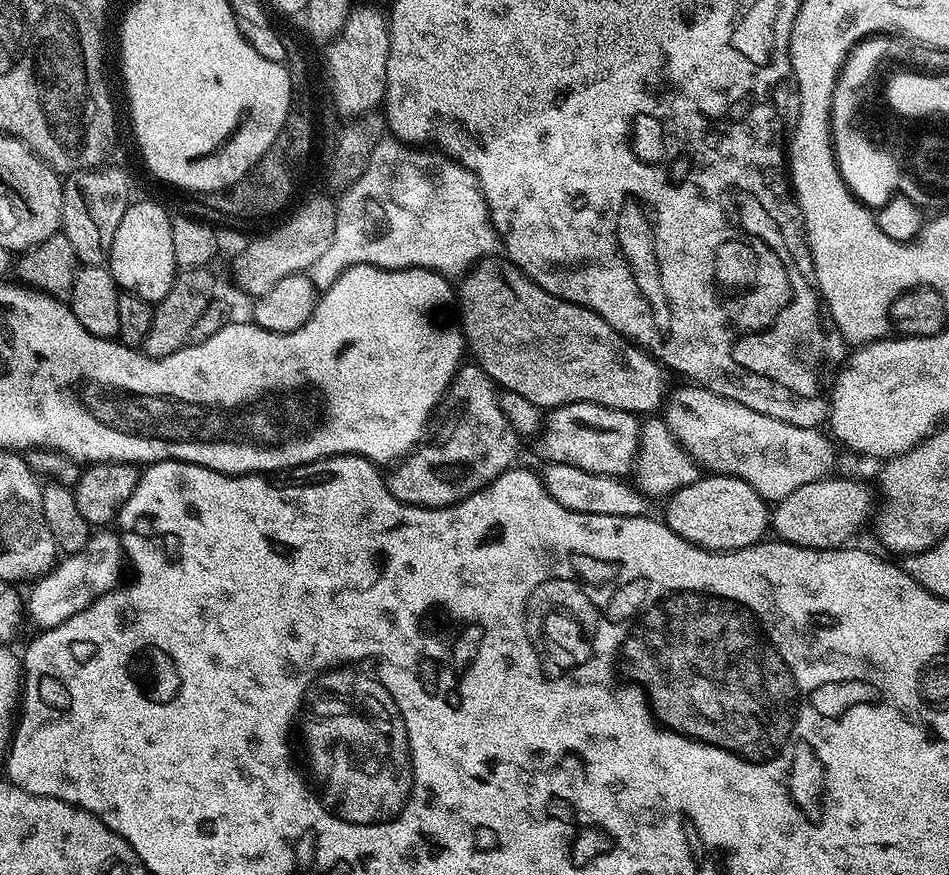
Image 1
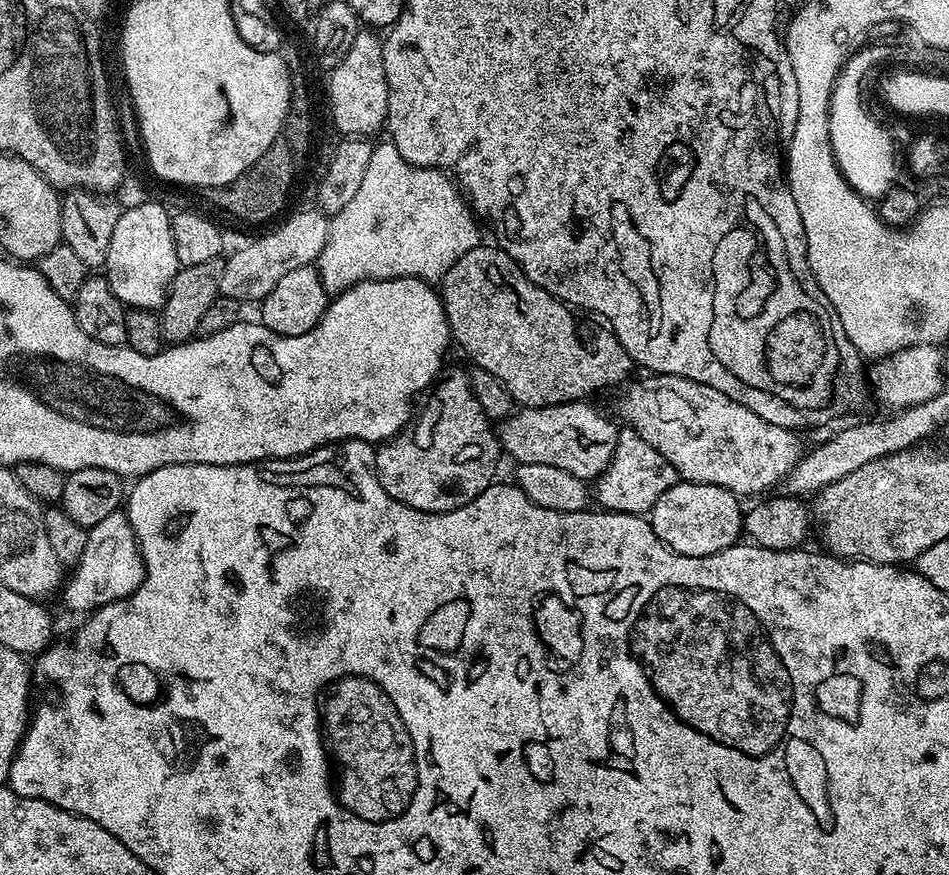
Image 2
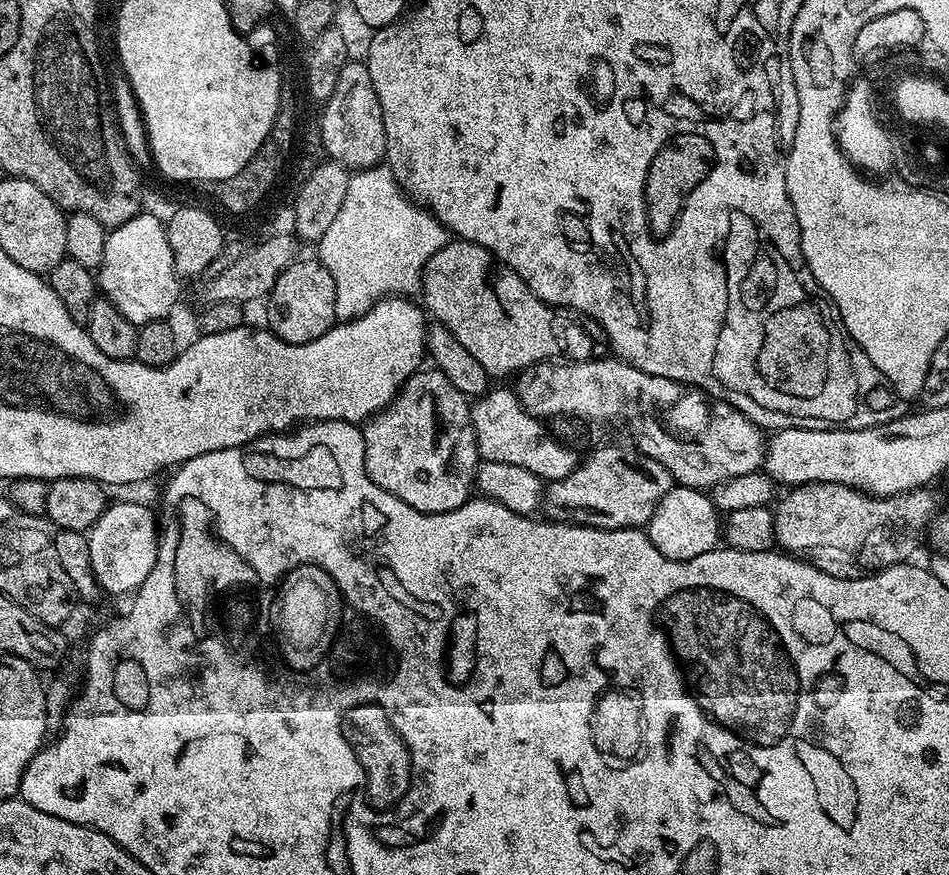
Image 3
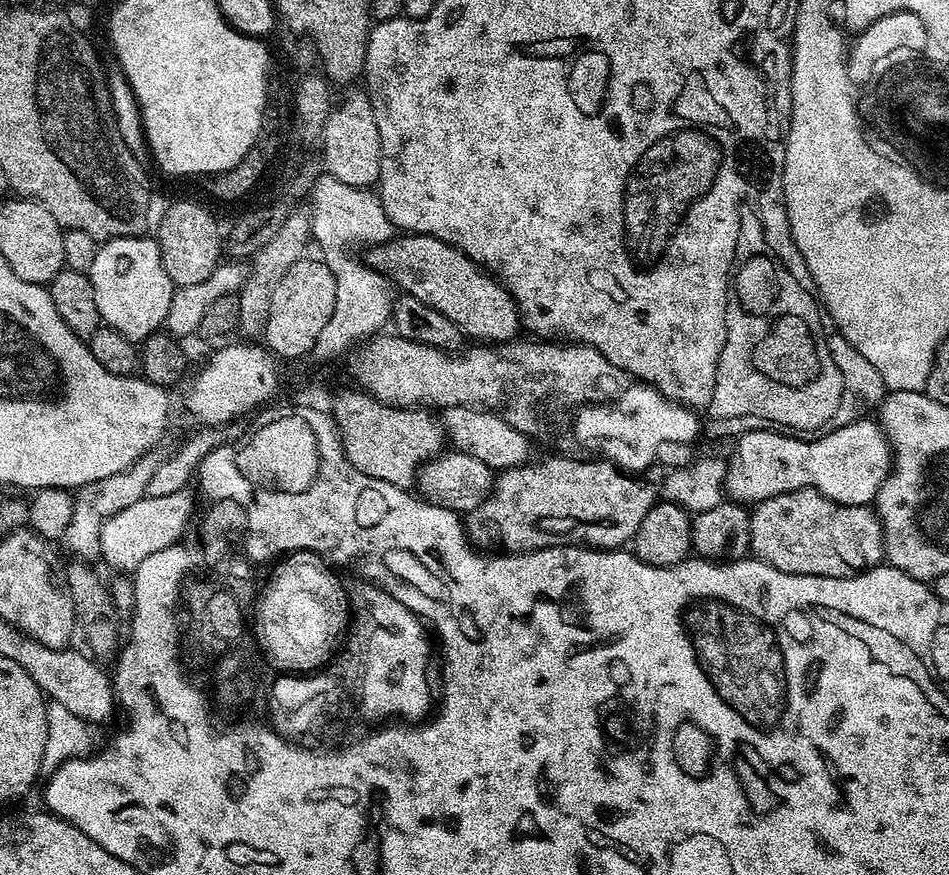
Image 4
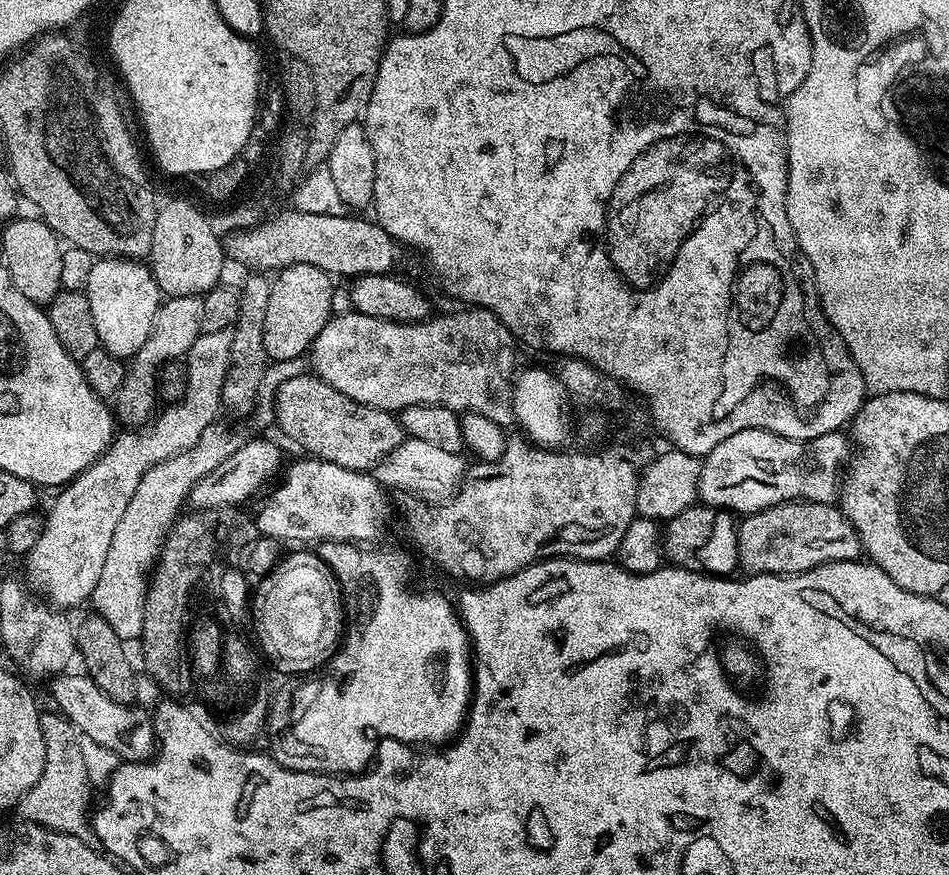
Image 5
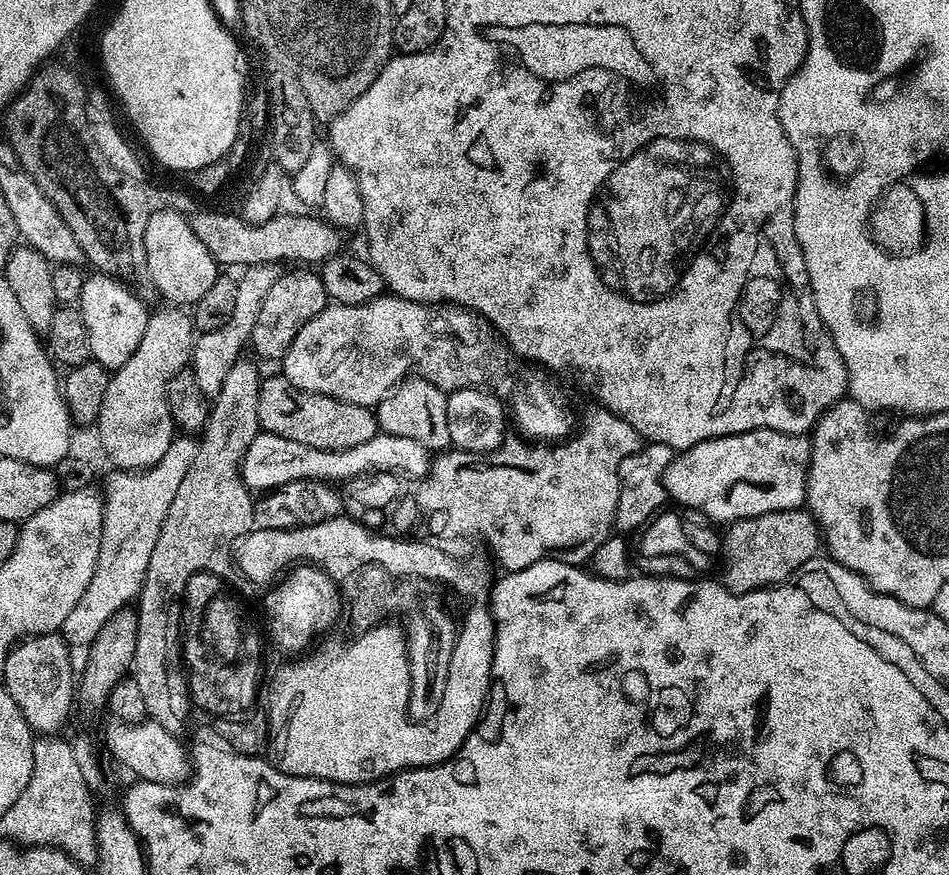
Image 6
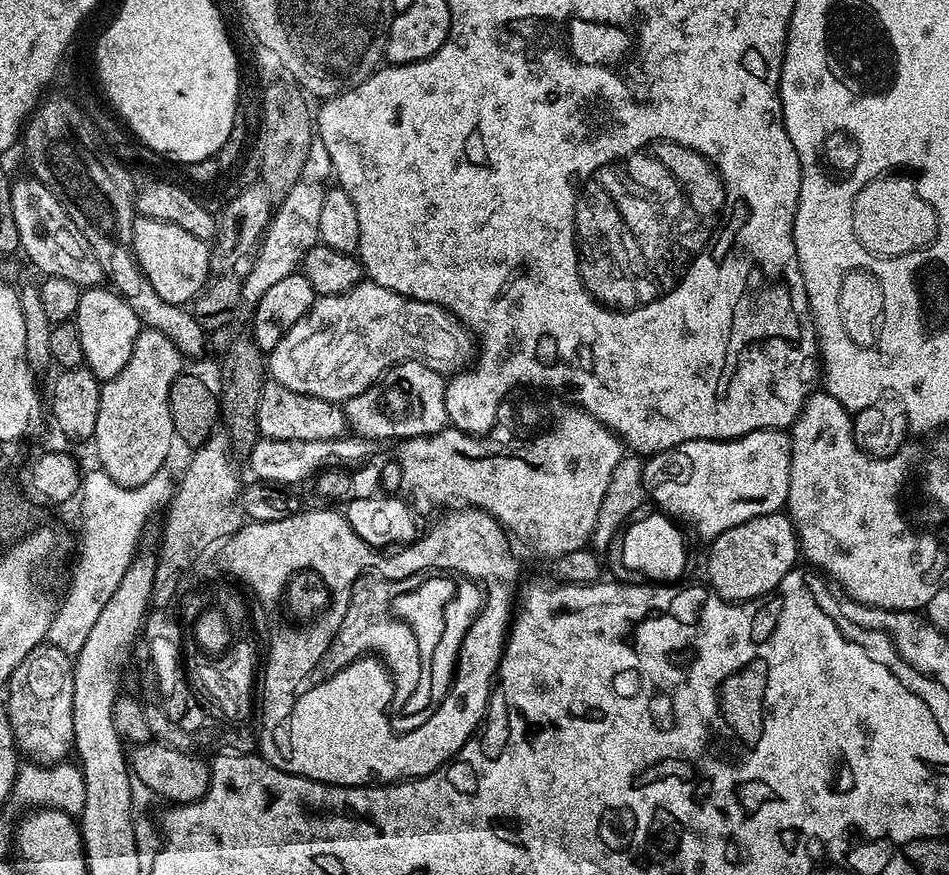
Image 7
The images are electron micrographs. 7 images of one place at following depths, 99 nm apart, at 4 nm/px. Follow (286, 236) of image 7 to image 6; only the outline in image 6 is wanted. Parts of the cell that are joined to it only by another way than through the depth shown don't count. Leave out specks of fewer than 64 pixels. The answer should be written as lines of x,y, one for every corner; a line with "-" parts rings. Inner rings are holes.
249,264
243,269
244,272
238,276
236,285
238,286
238,295
234,301
234,314
226,326
218,326
218,330
201,332
195,337
192,345
192,358
190,367
193,374
198,378
198,386
210,398
215,398
222,390
222,382
226,379
226,373
230,366
241,359
243,348
249,347
254,330
254,322
258,318
258,310
262,310
262,301
266,299
266,293
270,291
270,286
278,282
282,271
280,264

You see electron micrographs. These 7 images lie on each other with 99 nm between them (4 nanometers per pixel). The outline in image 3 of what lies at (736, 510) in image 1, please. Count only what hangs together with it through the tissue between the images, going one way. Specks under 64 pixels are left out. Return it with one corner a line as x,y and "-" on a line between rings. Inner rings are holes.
675,485
655,507
646,531
660,554
672,561
686,561
708,553
719,545
722,520
714,501
707,493
701,489

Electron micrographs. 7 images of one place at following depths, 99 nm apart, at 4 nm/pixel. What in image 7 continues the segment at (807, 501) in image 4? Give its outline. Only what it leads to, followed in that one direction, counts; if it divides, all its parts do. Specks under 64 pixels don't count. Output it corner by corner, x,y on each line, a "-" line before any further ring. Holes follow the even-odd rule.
783,511
762,514
758,518
750,518
730,530
726,530
715,540
711,541
708,552
708,580
713,592
724,600
743,602
756,600
772,592
786,574
797,567
801,555
800,541
796,539
796,527
792,525
791,516

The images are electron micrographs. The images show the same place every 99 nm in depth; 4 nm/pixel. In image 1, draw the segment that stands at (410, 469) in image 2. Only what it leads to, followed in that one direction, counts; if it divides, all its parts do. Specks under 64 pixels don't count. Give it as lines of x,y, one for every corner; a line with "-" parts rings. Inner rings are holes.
466,362
461,365
446,393
449,401
456,400
452,408
456,429
437,444
425,443
417,447
391,469
392,473
387,473
386,487
394,498
419,508
444,508
491,484
494,478
517,463
522,439
500,409
497,388
479,364

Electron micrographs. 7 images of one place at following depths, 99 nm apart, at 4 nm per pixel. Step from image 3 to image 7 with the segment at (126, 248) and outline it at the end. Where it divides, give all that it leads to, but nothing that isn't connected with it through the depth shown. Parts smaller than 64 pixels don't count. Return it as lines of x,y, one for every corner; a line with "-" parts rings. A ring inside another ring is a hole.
85,287
80,293
74,323
78,330
78,338
82,338
84,364
96,375
97,380
112,380
120,373
122,366
130,362
134,342
142,331
138,314
134,314
134,310
130,310
123,297
111,287

